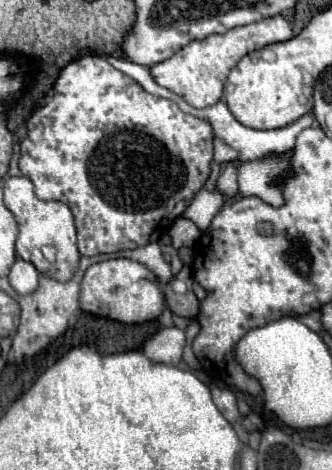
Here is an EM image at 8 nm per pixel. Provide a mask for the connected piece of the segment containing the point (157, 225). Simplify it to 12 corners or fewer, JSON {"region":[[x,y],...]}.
{"region":[[105,56],[69,62],[19,170],[83,256],[157,242],[213,130]]}

